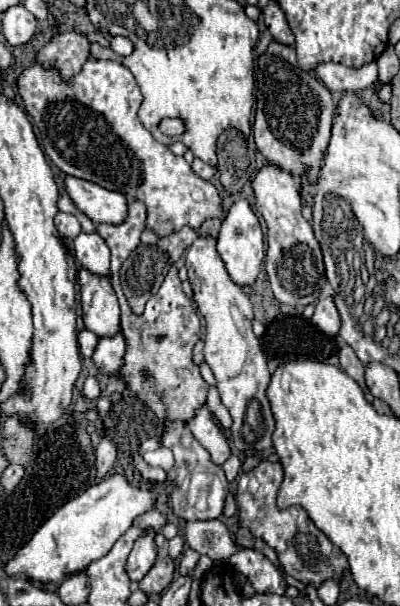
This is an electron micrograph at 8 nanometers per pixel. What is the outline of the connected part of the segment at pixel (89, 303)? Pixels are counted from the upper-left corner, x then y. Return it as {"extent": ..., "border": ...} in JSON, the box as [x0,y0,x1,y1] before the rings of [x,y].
{"extent":[78,268,120,338],"border":[[[82,268],[78,274],[78,282],[86,328],[98,338],[120,334],[120,308],[108,278],[98,278]]]}

